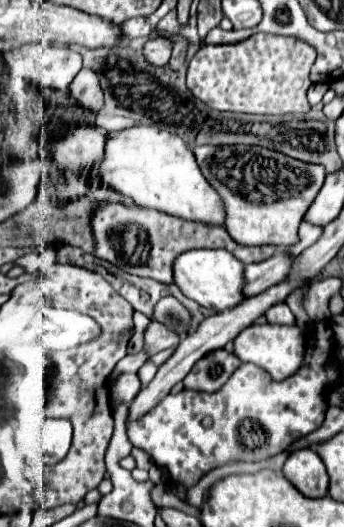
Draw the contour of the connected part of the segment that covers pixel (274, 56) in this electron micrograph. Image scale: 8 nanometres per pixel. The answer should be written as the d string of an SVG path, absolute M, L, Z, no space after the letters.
M252 34L236 44L204 44L188 66L188 90L206 106L220 112L244 112L244 114L304 114L310 110L306 92L310 88L310 66L316 60L316 50L306 42L286 36Z

